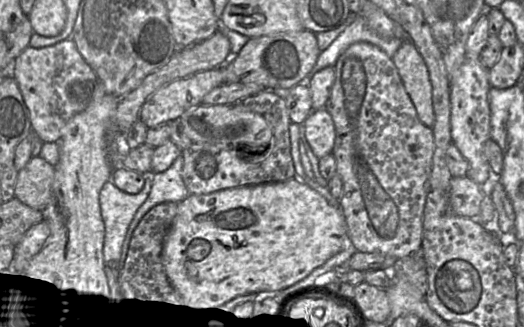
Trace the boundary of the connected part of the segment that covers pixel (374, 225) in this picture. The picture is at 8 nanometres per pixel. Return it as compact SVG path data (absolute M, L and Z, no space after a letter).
M367 42L354 43L340 55L333 68L335 80L325 109L331 115L335 126L335 144L332 155L336 160L337 174L343 183L339 207L345 218L347 246L351 248L352 255L354 253L380 254L384 257L393 258L395 261L400 260L418 252L421 248L423 211L434 152L433 131L419 121L415 107L405 91L395 65L380 48Z

